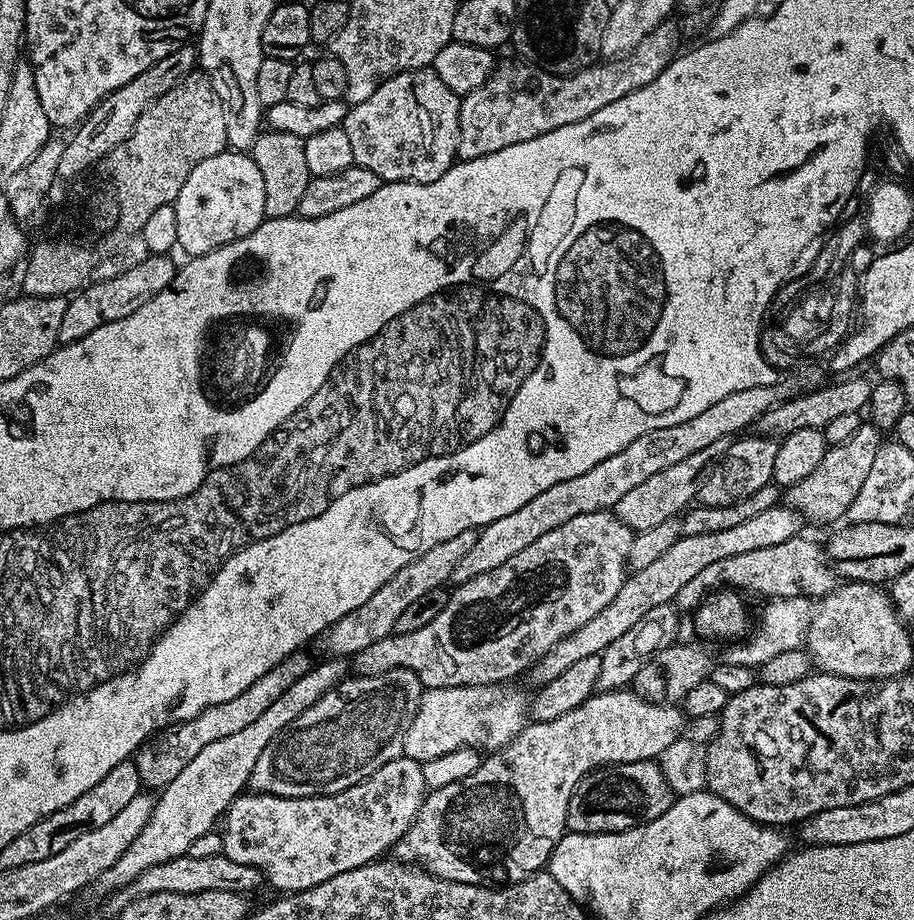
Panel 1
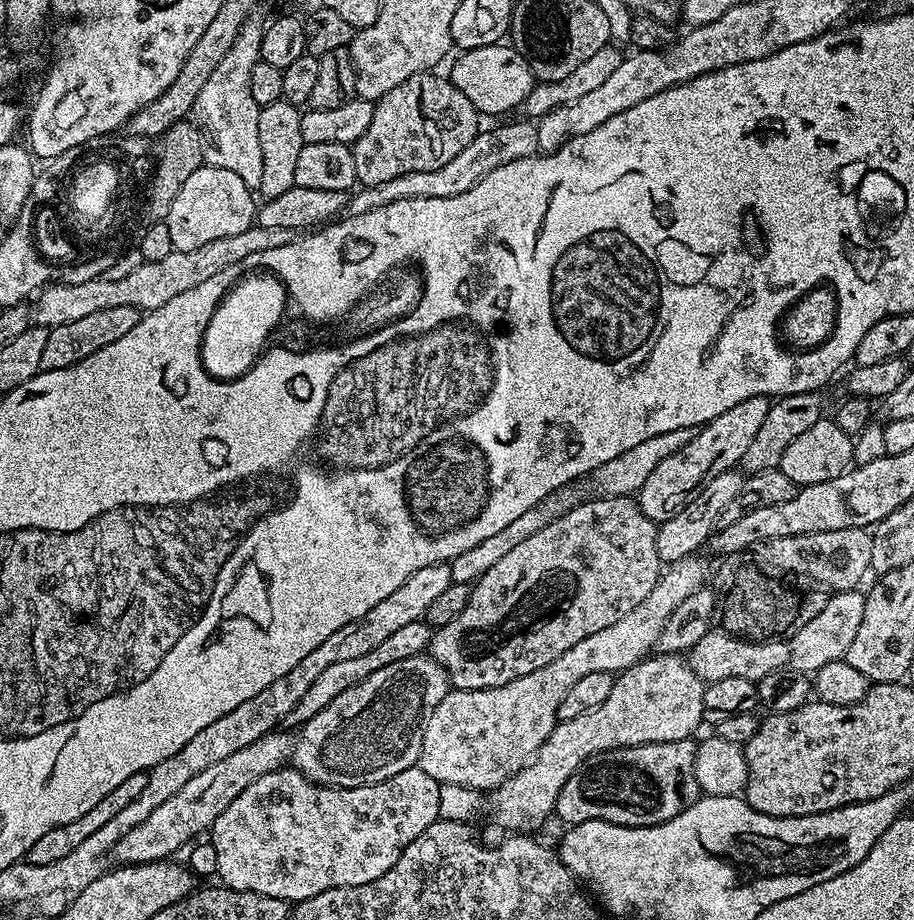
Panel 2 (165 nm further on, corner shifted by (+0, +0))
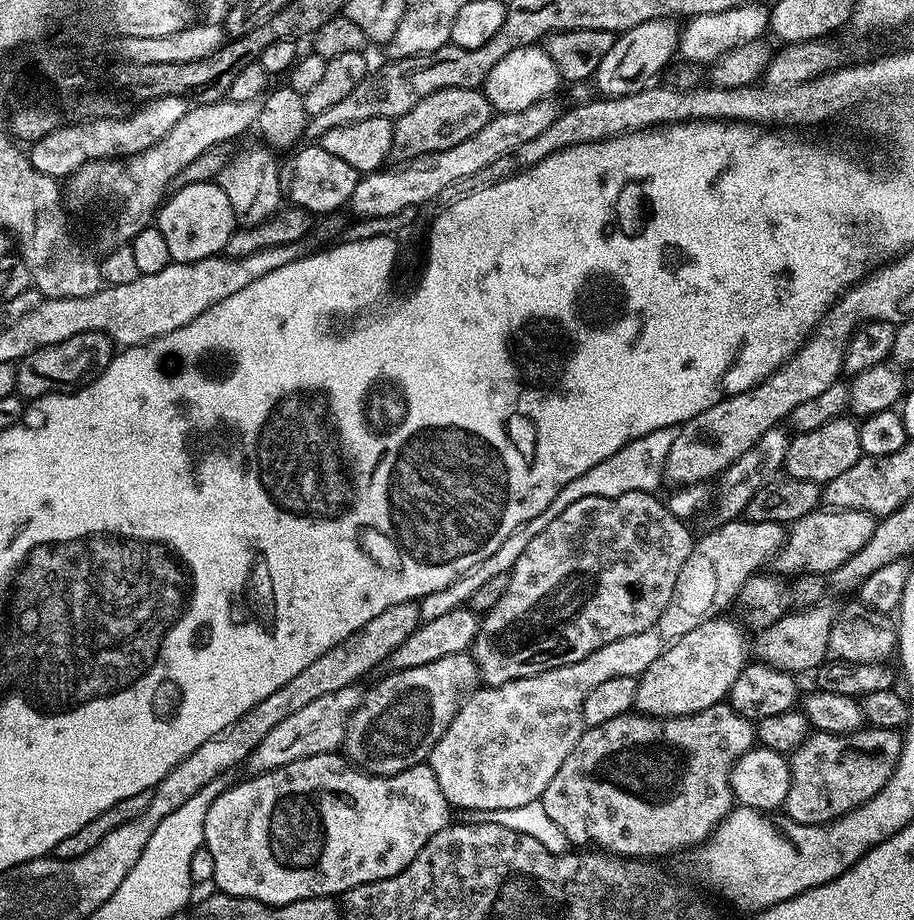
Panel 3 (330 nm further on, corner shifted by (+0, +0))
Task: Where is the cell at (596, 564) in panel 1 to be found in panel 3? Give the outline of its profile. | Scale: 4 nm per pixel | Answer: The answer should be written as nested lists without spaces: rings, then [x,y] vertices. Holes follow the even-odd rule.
[[[631,492],[622,494],[618,498],[597,496],[578,498],[578,502],[566,506],[566,510],[562,510],[558,518],[554,518],[554,522],[550,522],[550,526],[542,530],[542,534],[536,535],[531,542],[526,542],[526,550],[522,550],[522,558],[518,558],[511,572],[507,573],[508,585],[502,598],[498,599],[490,611],[479,617],[480,625],[472,642],[470,655],[476,664],[476,669],[480,672],[480,680],[485,685],[514,682],[518,678],[537,676],[546,670],[554,670],[558,666],[570,666],[570,662],[582,662],[586,654],[594,654],[594,650],[602,650],[602,646],[610,642],[618,642],[618,638],[630,638],[630,634],[638,634],[654,626],[654,622],[662,618],[662,610],[670,606],[670,598],[674,594],[674,582],[678,582],[678,570],[682,570],[682,562],[686,562],[686,558],[690,558],[692,553],[694,535],[692,536],[691,530],[684,525],[687,523],[672,513],[667,503],[663,499],[659,500],[658,497],[659,495],[650,492]]]

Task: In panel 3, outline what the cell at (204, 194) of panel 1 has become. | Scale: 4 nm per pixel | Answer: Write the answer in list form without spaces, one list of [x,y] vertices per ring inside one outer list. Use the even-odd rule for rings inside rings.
[[[219,183],[185,184],[175,190],[177,192],[173,191],[164,200],[158,212],[158,226],[162,230],[162,238],[166,238],[172,261],[185,264],[223,253],[230,234],[236,231],[238,225],[230,198],[226,198]]]

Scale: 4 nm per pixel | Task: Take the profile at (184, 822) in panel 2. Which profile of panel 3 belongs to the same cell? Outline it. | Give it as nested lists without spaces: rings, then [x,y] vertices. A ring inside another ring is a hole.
[[[356,684],[346,686],[342,690],[334,690],[334,694],[322,694],[322,698],[314,698],[307,706],[302,706],[290,718],[278,722],[262,742],[253,750],[246,761],[247,771],[252,774],[269,772],[278,766],[286,766],[290,762],[298,762],[302,758],[310,758],[314,754],[336,752],[344,743],[344,731],[352,711],[360,704],[361,689]]]

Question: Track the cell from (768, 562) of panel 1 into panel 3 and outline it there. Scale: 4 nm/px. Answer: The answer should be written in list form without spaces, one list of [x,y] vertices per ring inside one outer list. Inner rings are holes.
[[[817,510],[798,518],[787,529],[780,551],[774,557],[775,571],[803,573],[829,573],[849,561],[874,534],[877,517],[862,510]]]

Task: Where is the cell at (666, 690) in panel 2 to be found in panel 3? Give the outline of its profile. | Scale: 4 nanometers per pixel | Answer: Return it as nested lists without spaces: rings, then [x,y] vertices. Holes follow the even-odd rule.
[[[725,618],[702,622],[690,634],[678,638],[636,682],[637,713],[646,716],[693,716],[698,710],[721,703],[727,697],[734,678],[743,670],[745,633],[739,625],[732,626]],[[741,632],[741,633],[740,633]]]

